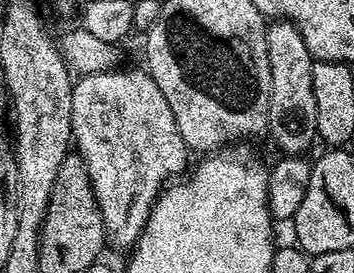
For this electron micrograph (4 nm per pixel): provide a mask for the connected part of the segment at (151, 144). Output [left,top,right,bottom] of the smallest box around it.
[71,67,189,250]

